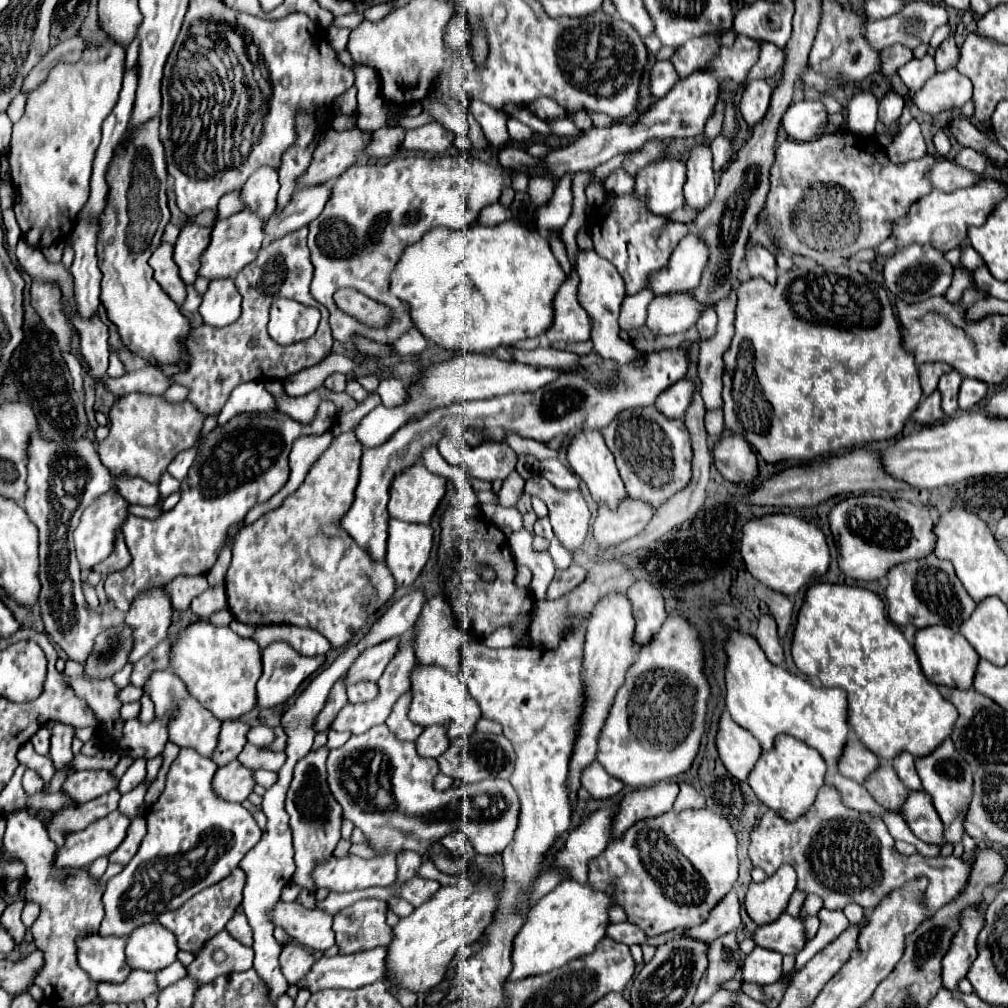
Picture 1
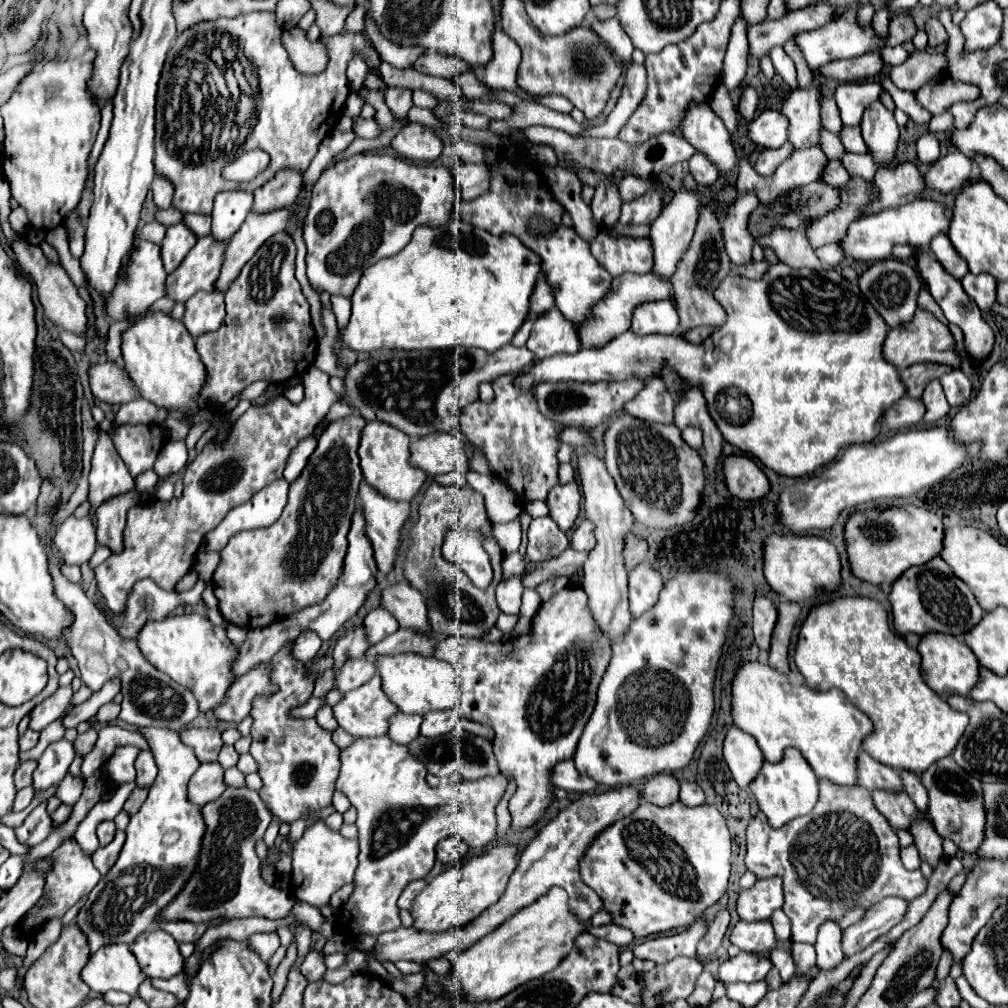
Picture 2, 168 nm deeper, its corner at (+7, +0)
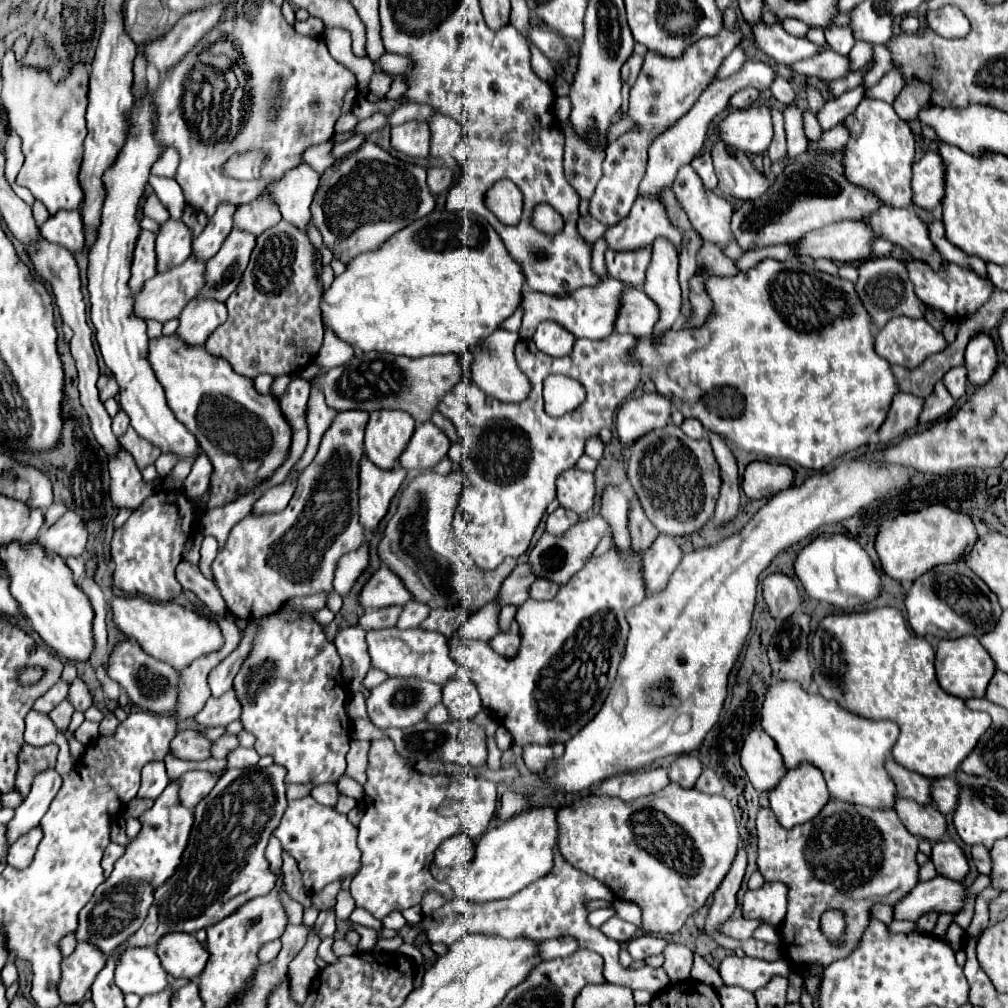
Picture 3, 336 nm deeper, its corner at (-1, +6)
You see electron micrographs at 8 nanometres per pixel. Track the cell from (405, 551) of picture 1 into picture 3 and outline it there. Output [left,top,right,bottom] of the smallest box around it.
[360,456,406,536]

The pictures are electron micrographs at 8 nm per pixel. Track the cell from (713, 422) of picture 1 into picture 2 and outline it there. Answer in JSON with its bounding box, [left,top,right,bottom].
[682,428,702,448]

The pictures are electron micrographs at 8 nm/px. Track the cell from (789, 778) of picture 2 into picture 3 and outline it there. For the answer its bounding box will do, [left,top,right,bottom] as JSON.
[768,764,830,828]

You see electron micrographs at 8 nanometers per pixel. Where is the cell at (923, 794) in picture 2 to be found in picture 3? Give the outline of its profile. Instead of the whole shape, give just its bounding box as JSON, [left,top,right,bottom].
[932,776,960,814]

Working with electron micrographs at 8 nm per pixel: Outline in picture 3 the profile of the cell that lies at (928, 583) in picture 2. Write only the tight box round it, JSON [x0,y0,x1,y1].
[906,560,1002,638]

